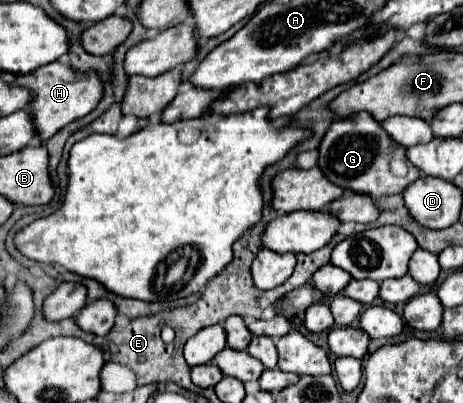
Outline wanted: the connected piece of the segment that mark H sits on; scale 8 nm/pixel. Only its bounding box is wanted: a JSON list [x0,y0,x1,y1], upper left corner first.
[16,62,104,140]

